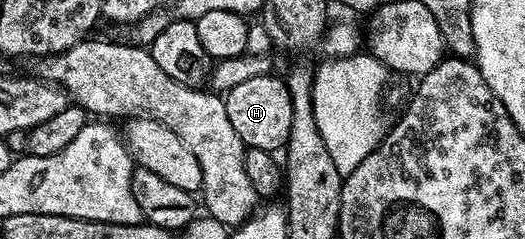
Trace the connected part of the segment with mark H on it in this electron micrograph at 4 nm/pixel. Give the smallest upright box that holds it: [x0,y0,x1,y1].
[224,72,291,151]

